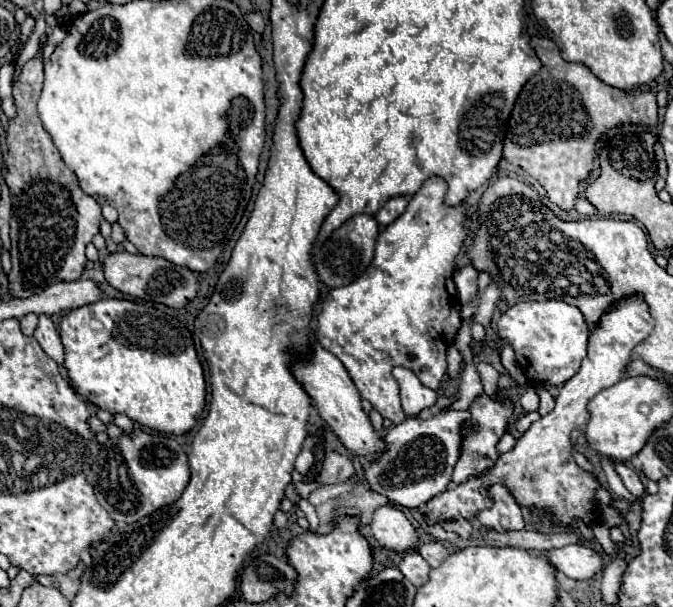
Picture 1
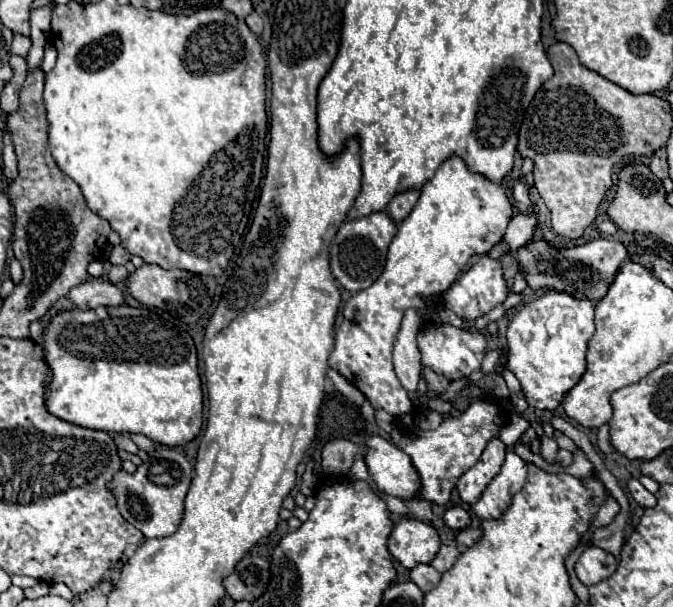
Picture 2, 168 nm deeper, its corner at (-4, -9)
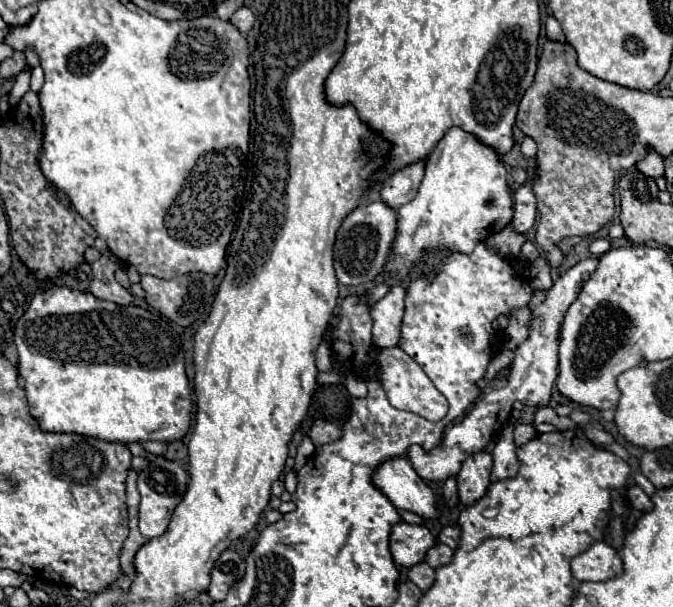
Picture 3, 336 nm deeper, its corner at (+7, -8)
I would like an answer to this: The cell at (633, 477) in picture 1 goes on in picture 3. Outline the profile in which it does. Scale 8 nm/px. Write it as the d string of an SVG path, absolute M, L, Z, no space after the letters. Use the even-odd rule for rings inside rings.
M632 485L628 491L626 491L626 499L628 503L638 509L638 511L652 511L652 501L650 497L638 487L638 485Z

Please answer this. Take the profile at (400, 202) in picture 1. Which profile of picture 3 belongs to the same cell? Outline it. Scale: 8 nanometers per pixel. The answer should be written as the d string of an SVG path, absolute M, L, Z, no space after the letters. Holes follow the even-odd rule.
M418 159L388 175L384 189L380 191L380 199L392 209L398 209L408 201L412 201L424 177L424 165L426 165L426 159Z

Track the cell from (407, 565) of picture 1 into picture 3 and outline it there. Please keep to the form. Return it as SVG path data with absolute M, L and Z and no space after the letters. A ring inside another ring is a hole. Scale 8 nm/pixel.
M420 563L420 565L414 565L408 573L408 577L422 589L422 591L428 591L434 583L434 569L428 565L428 563Z

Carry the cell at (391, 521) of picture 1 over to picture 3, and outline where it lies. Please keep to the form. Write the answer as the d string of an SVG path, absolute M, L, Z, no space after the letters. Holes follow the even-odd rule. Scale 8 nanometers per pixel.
M400 521L398 525L392 527L390 551L396 565L410 569L416 563L422 563L428 549L434 545L436 545L436 539L422 525L410 525Z

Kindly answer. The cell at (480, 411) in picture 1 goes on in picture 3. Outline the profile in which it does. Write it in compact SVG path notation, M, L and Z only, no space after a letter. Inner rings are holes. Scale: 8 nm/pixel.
M486 451L474 453L468 457L456 475L458 479L458 495L464 505L474 505L490 487L490 471L492 471L492 457Z

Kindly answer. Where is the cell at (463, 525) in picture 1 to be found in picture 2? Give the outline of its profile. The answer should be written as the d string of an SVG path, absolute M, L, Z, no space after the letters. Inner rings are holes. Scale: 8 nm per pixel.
M459 506L449 508L449 510L445 512L443 520L445 520L445 524L447 524L451 530L455 530L455 532L461 532L461 530L465 530L465 528L471 524L469 512L463 510L463 508L459 508Z

